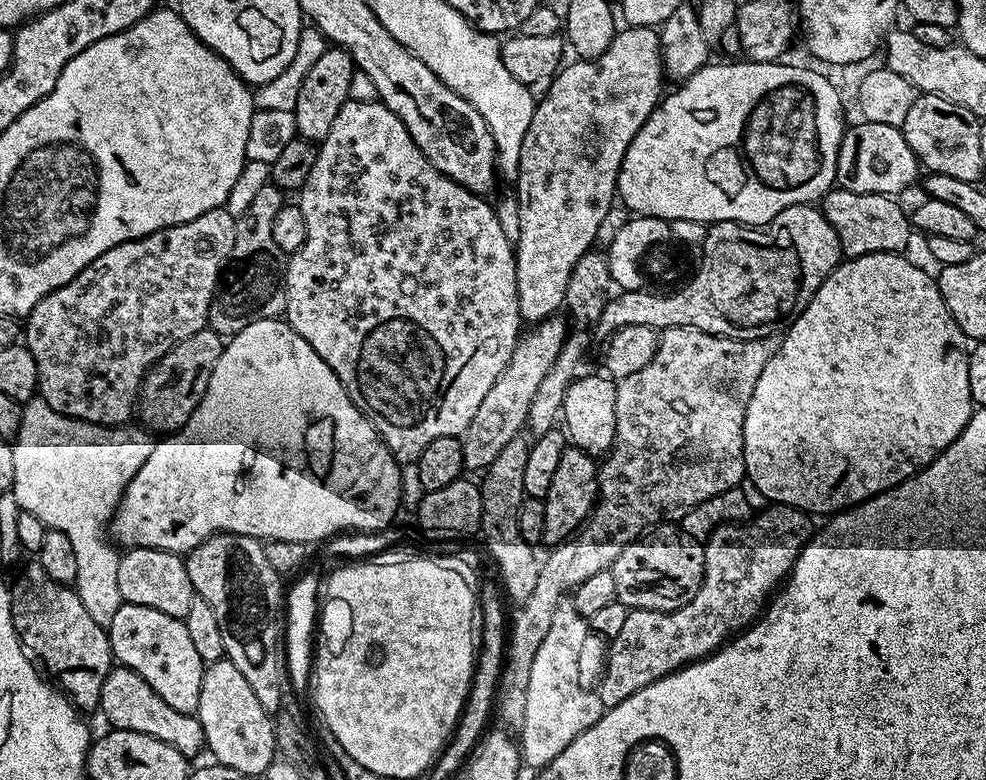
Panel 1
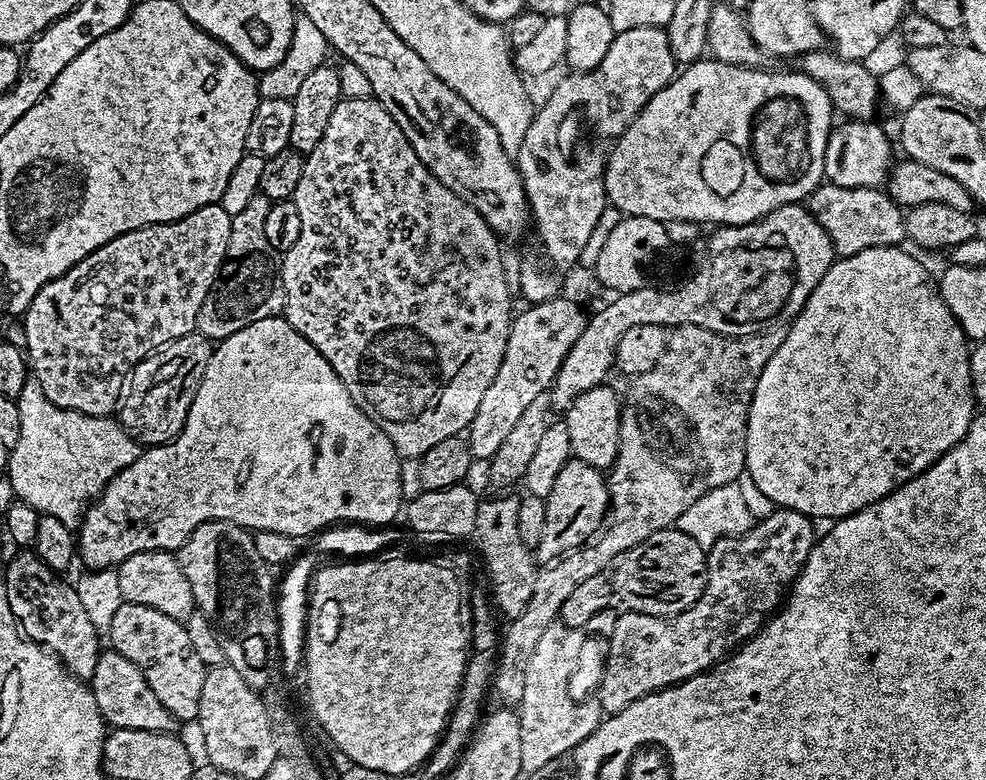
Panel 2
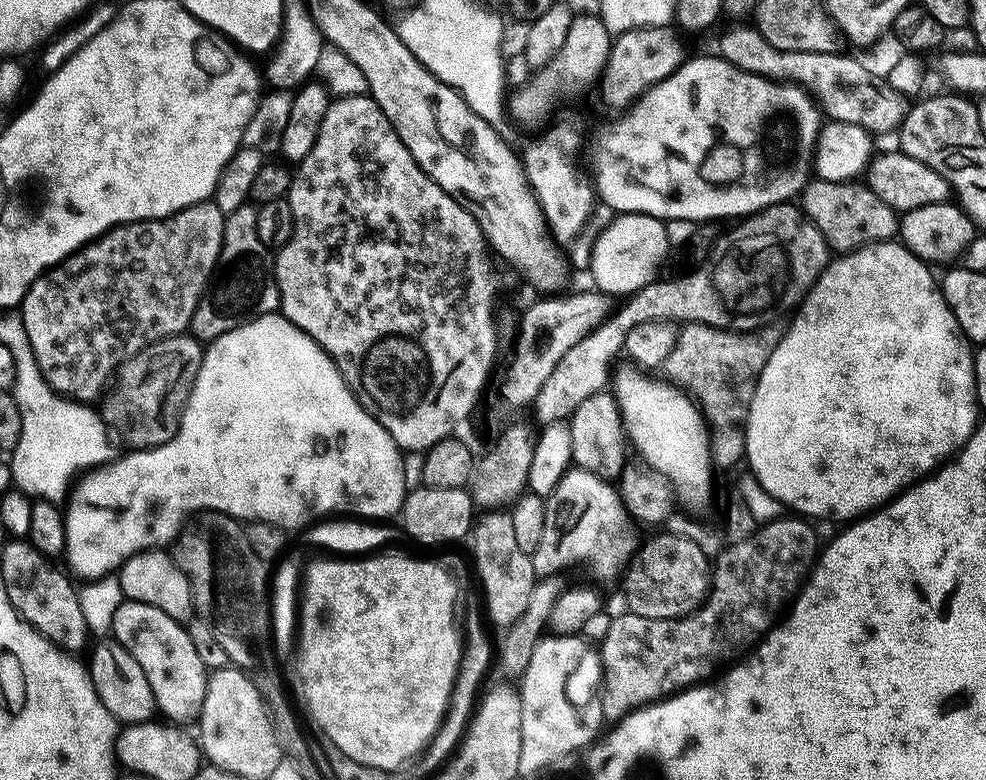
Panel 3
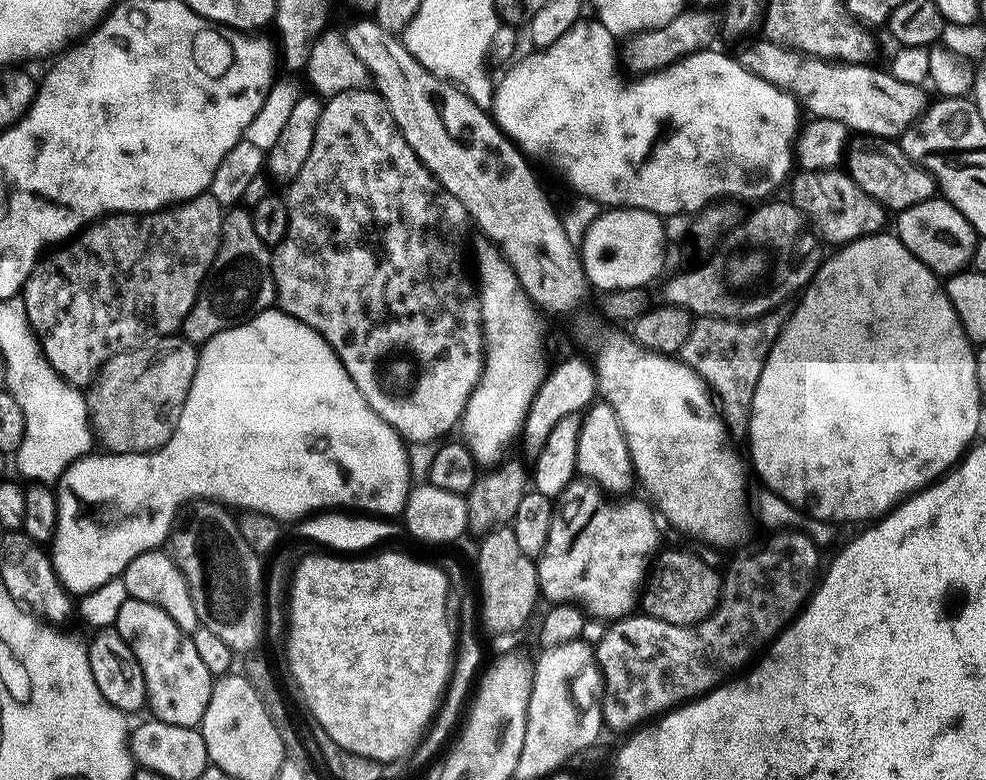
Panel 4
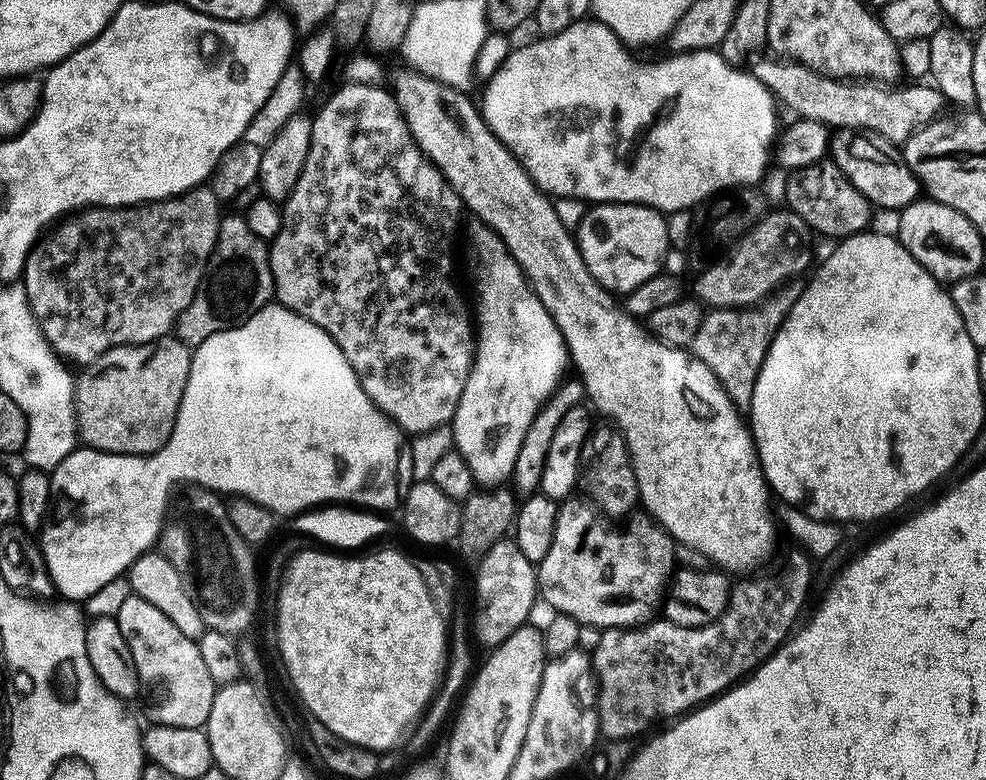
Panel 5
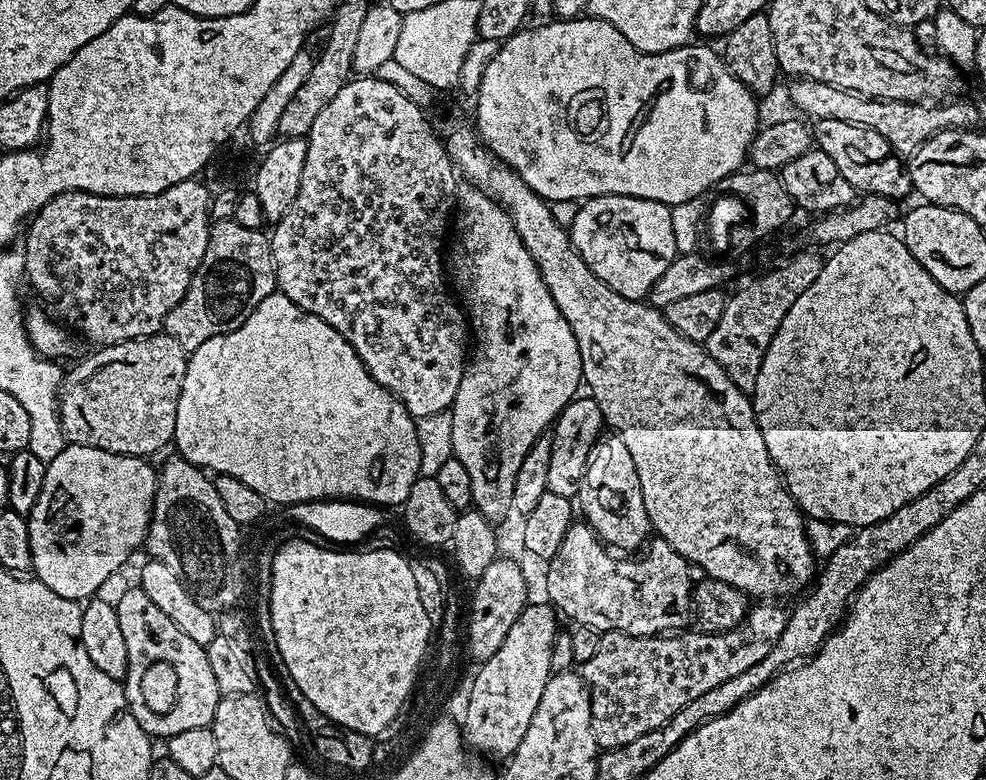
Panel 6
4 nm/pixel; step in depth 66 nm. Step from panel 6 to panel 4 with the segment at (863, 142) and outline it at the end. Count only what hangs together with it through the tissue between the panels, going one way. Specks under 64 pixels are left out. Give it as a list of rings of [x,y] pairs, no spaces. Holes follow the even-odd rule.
[[[856,138],[846,148],[846,171],[859,188],[870,194],[870,198],[883,204],[885,209],[903,210],[937,195],[938,189],[932,176],[914,163],[899,146],[883,148],[880,144],[883,143]]]

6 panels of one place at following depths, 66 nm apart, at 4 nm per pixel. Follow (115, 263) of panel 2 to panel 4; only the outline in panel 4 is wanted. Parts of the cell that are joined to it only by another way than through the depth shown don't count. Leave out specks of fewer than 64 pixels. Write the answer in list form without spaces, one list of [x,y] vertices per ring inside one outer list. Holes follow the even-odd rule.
[[[201,194],[182,200],[166,208],[159,208],[156,212],[113,212],[105,214],[99,219],[93,220],[87,226],[80,228],[67,242],[53,247],[47,254],[41,255],[28,275],[28,281],[24,283],[22,297],[24,309],[28,315],[28,322],[32,331],[40,342],[40,351],[43,352],[47,367],[53,368],[56,373],[73,386],[86,386],[95,379],[101,366],[114,354],[129,352],[132,348],[145,347],[149,342],[155,341],[161,336],[171,336],[179,333],[184,326],[186,314],[196,305],[196,299],[200,288],[208,276],[210,266],[216,257],[216,251],[220,245],[220,231],[224,221],[224,212],[219,202],[209,194]]]

